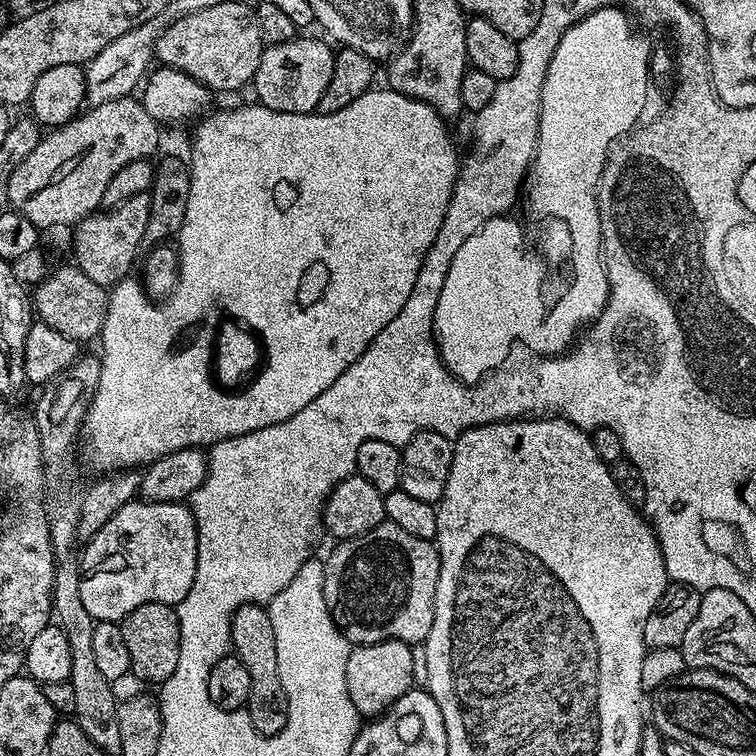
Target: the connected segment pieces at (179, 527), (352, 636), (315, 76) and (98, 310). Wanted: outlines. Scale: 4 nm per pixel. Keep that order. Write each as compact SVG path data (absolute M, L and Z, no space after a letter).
M130 500L83 548L84 557L79 558L78 568L88 568L88 572L116 572L119 581L148 580L148 602L175 606L190 594L198 542L196 523L187 503Z
M397 524L374 526L361 536L340 540L337 548L326 556L324 565L324 597L332 611L332 621L348 639L349 645L373 644L383 640L401 640L413 646L428 639L434 622L436 587L440 577L440 553L433 541L423 540Z
M308 34L301 35L290 42L269 44L264 49L262 62L256 71L255 83L258 88L259 103L272 112L315 112L319 109L322 94L326 94L326 86L330 86L335 65L333 49L328 49L320 40L311 40Z
M75 266L49 271L40 283L35 285L34 312L39 323L58 330L67 340L83 342L97 339L104 325L104 315L108 309L108 292L105 285L86 278L82 270Z

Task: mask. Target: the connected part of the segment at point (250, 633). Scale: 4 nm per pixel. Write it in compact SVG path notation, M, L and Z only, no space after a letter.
M259 604L242 606L232 616L234 654L250 670L250 698L246 711L250 722L263 736L277 736L288 721L288 700L279 677L278 650L274 650L274 626L270 626L267 607Z

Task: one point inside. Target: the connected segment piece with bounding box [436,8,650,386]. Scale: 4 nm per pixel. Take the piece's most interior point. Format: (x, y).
(597, 83)

